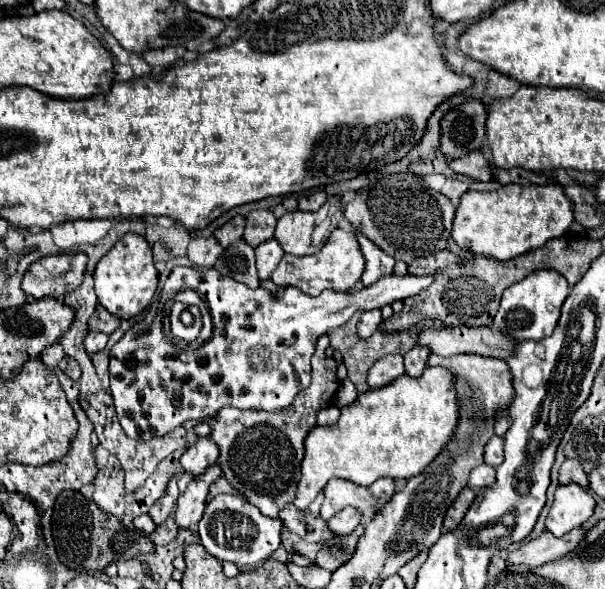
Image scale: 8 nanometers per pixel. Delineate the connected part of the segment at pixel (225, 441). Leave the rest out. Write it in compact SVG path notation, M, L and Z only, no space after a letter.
M322 335L316 343L316 353L312 355L312 383L288 409L266 413L228 407L216 415L210 439L220 449L218 465L228 483L264 515L280 517L278 513L294 501L300 479L300 461L304 457L304 439L316 427L318 411L332 405L334 393L338 391L336 361L324 355L328 345L330 339Z

